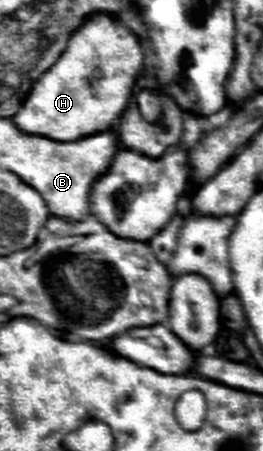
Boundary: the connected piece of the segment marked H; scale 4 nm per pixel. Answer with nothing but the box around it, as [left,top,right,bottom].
[16,16,144,142]

